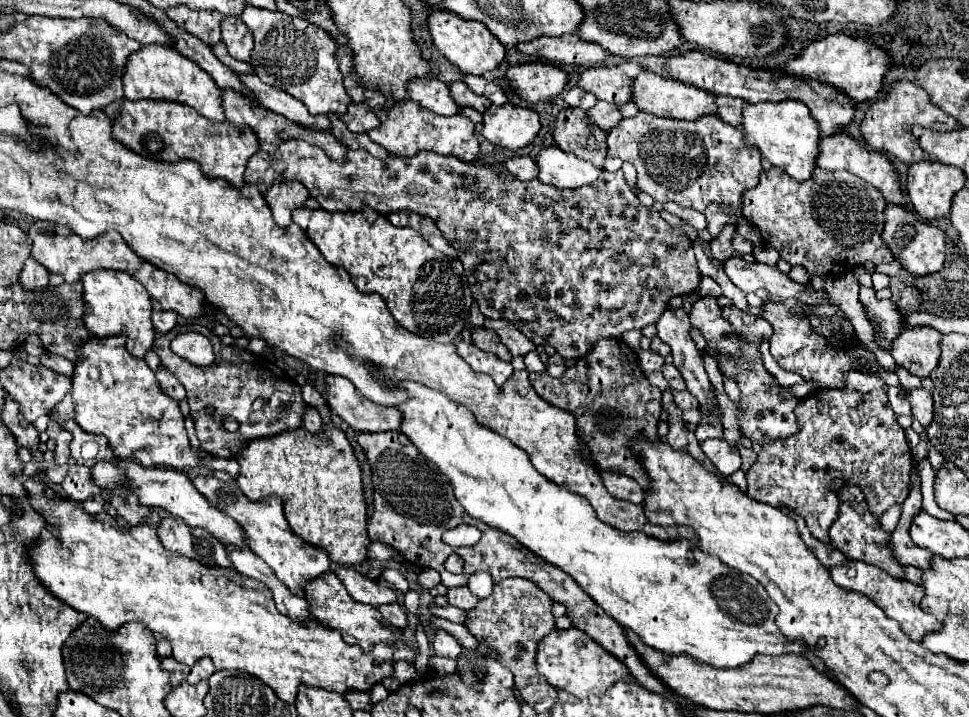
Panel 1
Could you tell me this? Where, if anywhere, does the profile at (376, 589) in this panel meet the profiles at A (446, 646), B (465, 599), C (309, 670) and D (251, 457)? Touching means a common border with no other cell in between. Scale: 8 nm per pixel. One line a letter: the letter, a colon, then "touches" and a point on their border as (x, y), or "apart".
A: apart
B: apart
C: apart
D: touches (343, 566)

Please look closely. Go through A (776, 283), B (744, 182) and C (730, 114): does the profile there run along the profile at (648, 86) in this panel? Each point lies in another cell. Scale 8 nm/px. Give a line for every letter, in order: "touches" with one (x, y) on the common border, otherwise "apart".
A: apart
B: touches (675, 117)
C: touches (716, 104)

